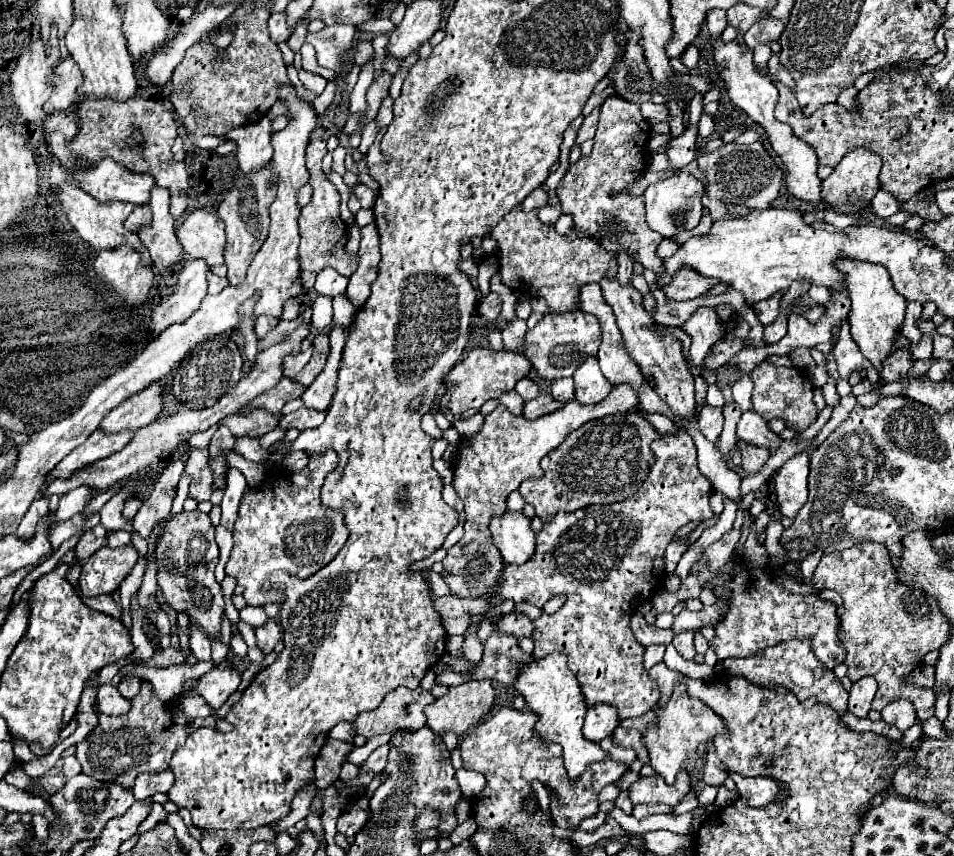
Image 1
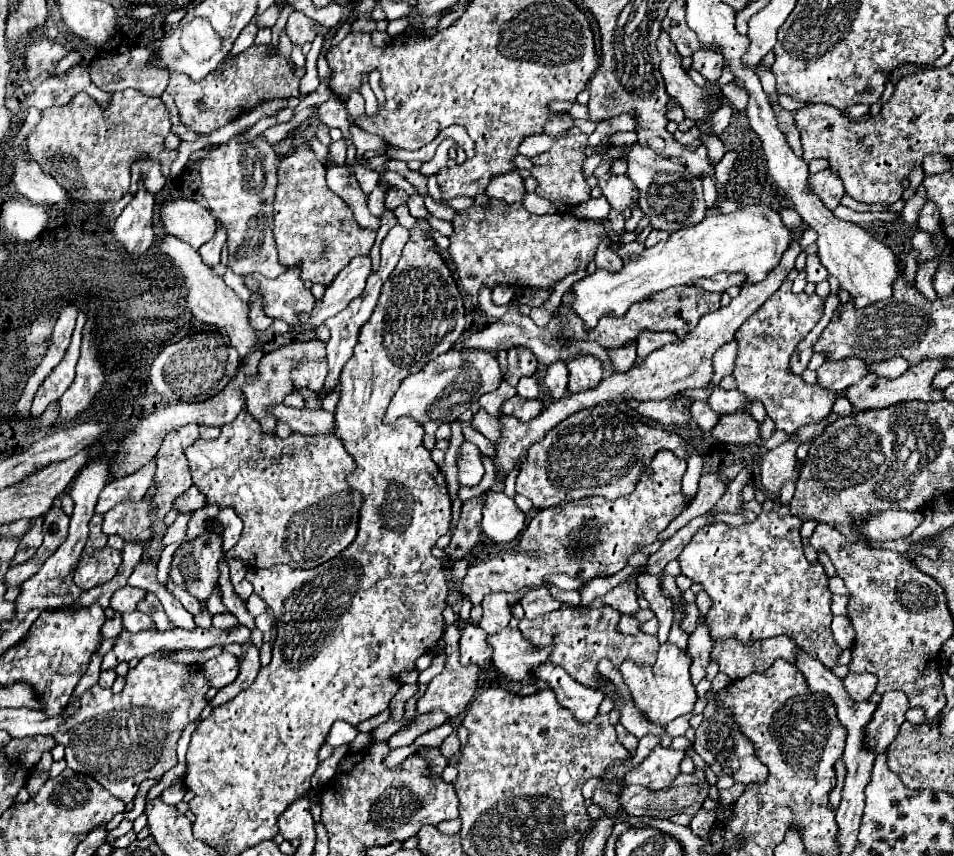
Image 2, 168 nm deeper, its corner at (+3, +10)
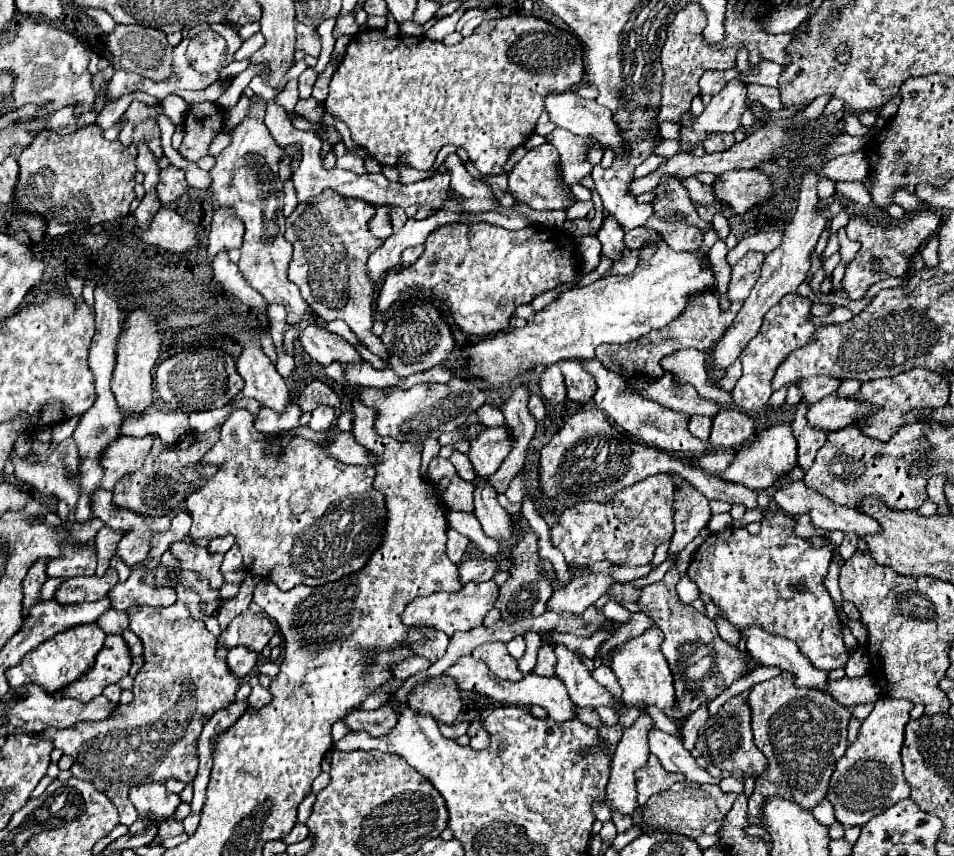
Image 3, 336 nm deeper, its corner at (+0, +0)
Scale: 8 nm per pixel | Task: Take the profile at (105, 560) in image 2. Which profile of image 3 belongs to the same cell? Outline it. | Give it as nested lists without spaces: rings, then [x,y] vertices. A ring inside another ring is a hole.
[[[109,568],[103,578],[99,576],[77,576],[65,578],[65,582],[57,588],[55,600],[59,604],[81,604],[81,602],[97,602],[107,596],[107,592],[117,584],[117,570]]]

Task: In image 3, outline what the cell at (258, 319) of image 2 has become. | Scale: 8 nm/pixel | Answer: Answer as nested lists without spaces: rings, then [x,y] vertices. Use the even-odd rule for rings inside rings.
[[[227,252],[217,254],[217,256],[213,258],[213,264],[211,264],[211,266],[213,266],[215,278],[223,284],[223,288],[225,288],[231,296],[235,296],[237,300],[241,300],[241,302],[247,304],[249,308],[255,308],[257,312],[267,312],[267,302],[265,302],[265,298],[245,282],[245,278],[241,276],[237,264],[229,262]]]

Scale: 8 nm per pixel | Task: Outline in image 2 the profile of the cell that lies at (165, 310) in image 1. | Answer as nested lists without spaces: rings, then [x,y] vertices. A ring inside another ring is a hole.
[[[218,224],[218,230],[216,230],[214,238],[212,238],[210,242],[206,242],[204,246],[200,246],[200,250],[198,250],[200,256],[204,258],[204,264],[206,264],[206,266],[216,268],[216,266],[220,264],[220,250],[222,250],[224,242],[226,242],[226,232],[224,232],[224,228]]]

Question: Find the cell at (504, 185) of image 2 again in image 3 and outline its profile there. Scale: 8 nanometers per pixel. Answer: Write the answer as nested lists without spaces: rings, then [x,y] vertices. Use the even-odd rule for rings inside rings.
[[[449,154],[445,158],[445,168],[451,172],[451,188],[459,192],[463,198],[493,198],[489,184],[483,180],[475,180],[467,170],[465,164],[459,160],[457,154]]]

